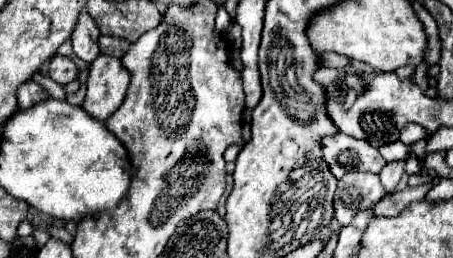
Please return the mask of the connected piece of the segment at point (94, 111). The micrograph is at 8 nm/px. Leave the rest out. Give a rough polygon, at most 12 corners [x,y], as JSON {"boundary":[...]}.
{"boundary":[[101,54],[91,64],[83,108],[107,120],[123,102],[129,70]]}

